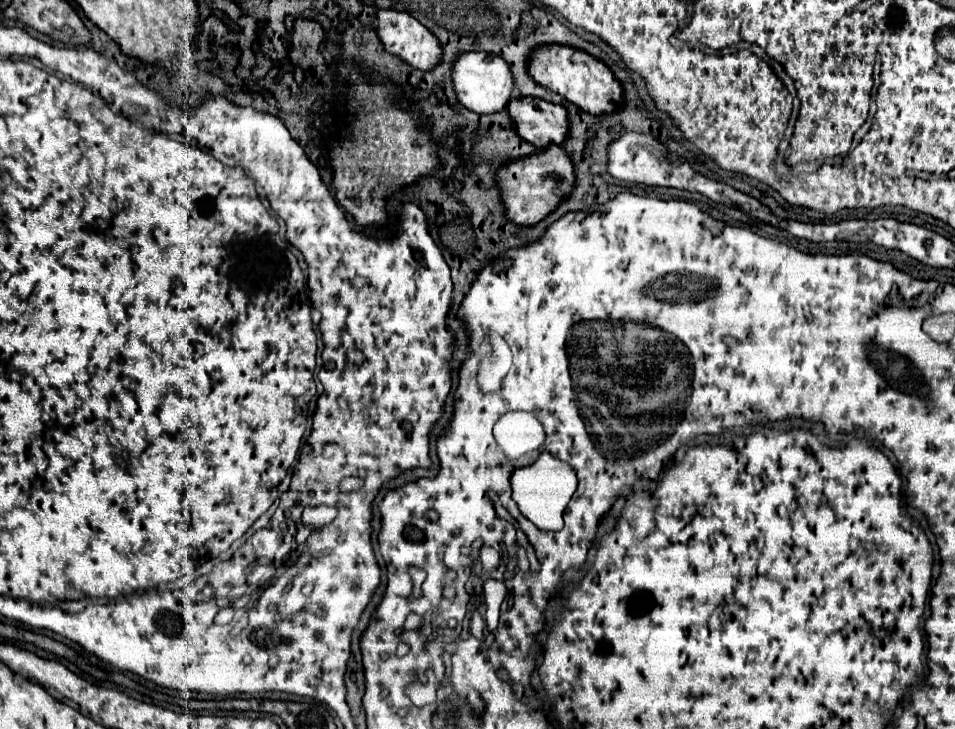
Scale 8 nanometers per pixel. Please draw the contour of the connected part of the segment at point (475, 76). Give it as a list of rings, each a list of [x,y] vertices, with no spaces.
[[[460,52],[452,64],[450,78],[452,78],[452,86],[454,86],[454,92],[456,92],[456,98],[460,100],[460,104],[476,114],[500,112],[506,108],[508,100],[512,98],[512,90],[514,90],[512,74],[508,70],[508,64],[496,54]]]

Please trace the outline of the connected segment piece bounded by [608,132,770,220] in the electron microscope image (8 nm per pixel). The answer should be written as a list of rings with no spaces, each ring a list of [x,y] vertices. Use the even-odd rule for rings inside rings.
[[[626,132],[620,138],[612,140],[612,144],[608,144],[608,174],[618,180],[624,180],[624,182],[636,182],[636,184],[648,184],[648,186],[668,186],[668,188],[678,188],[678,190],[688,190],[688,192],[700,192],[702,196],[716,200],[716,202],[718,202],[718,196],[726,196],[728,200],[732,200],[732,204],[738,204],[738,208],[742,208],[746,214],[752,214],[758,220],[766,220],[766,216],[770,214],[768,208],[764,204],[760,204],[756,198],[742,194],[740,190],[734,190],[732,186],[728,186],[724,182],[714,182],[714,180],[698,174],[696,170],[692,170],[686,160],[666,152],[666,148],[650,134]]]

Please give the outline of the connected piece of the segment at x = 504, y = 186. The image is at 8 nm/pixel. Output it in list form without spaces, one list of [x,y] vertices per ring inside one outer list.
[[[550,144],[548,148],[534,152],[532,156],[522,156],[520,160],[510,160],[502,164],[496,172],[496,184],[500,188],[500,200],[504,204],[504,216],[520,226],[532,226],[550,214],[562,198],[572,192],[574,168],[566,152]]]

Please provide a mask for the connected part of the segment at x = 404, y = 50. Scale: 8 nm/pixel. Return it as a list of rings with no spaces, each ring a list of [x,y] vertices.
[[[380,8],[380,10],[376,10],[376,24],[378,24],[376,32],[378,32],[384,48],[390,54],[402,58],[412,68],[430,70],[430,68],[434,68],[440,62],[440,58],[442,58],[442,54],[440,54],[440,42],[436,40],[436,36],[424,24],[420,24],[408,12],[398,12],[394,8]]]

